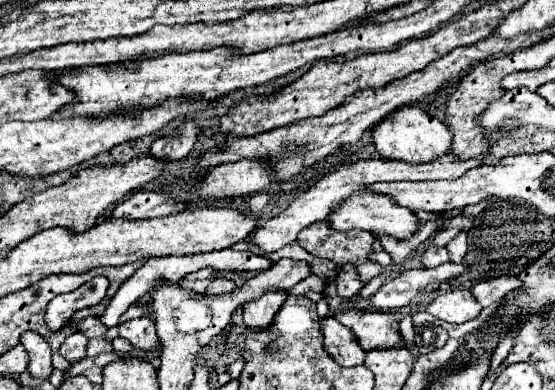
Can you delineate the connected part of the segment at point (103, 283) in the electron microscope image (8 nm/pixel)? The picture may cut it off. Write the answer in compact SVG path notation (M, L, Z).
M95 277L91 283L91 291L71 291L67 295L59 295L49 301L49 309L45 313L45 325L49 331L59 331L69 323L71 315L79 309L97 305L107 291L107 279Z

